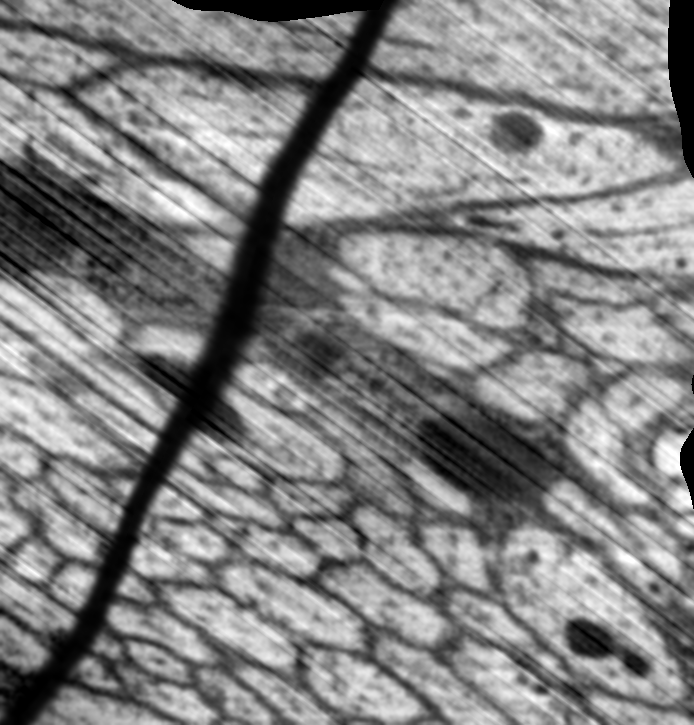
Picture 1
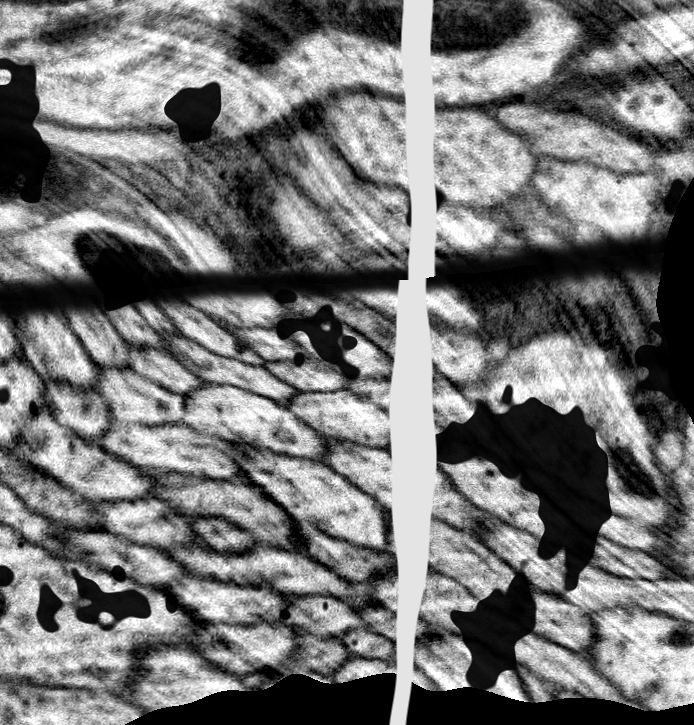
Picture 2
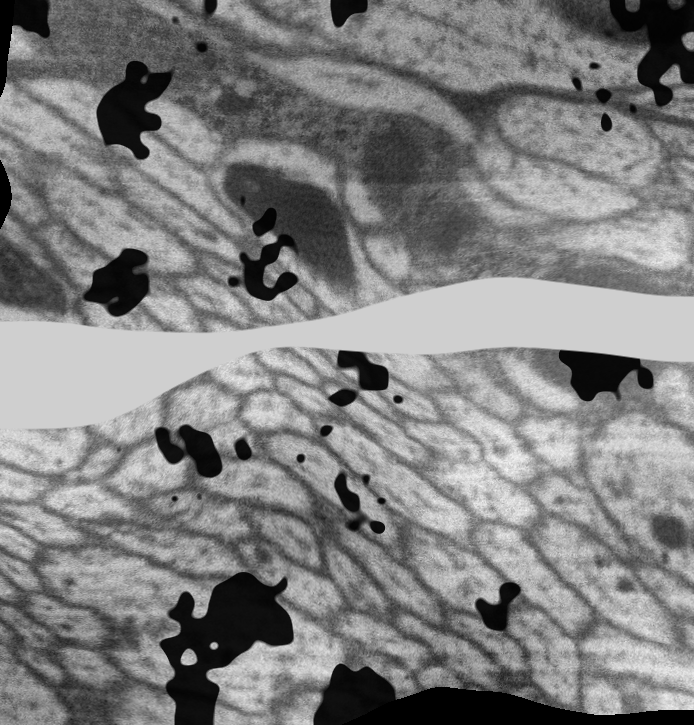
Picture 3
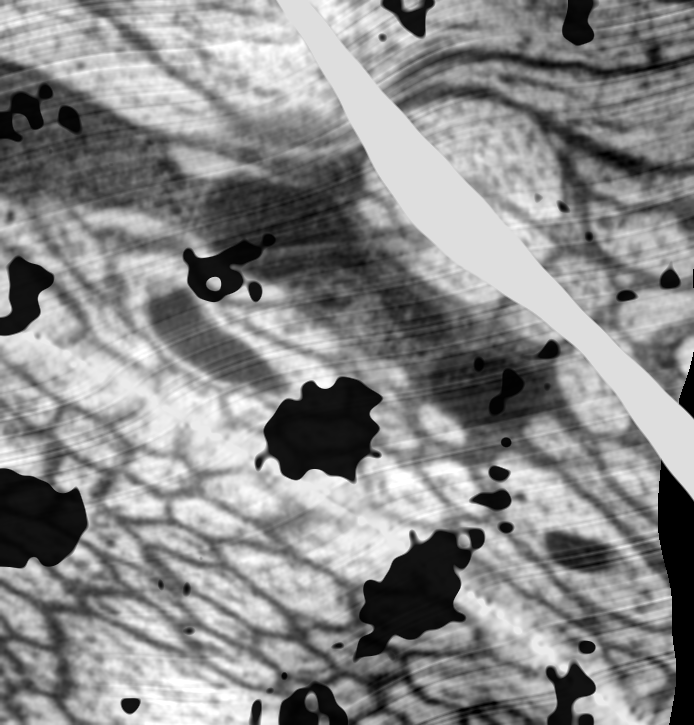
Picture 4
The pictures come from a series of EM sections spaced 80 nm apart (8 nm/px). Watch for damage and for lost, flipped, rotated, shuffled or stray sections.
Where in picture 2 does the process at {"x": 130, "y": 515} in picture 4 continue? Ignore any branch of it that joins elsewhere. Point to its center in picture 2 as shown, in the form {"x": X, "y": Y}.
{"x": 43, "y": 339}

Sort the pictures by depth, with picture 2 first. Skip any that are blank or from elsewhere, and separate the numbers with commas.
2, 3, 1, 4

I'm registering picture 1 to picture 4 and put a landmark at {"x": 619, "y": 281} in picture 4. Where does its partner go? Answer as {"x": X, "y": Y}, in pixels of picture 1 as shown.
{"x": 613, "y": 374}

